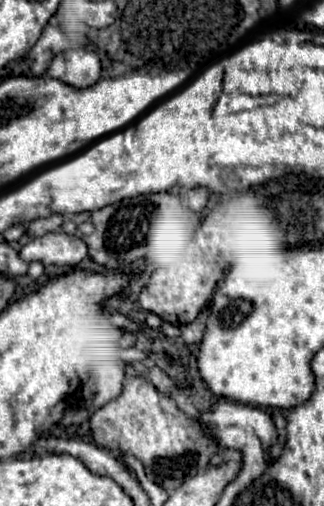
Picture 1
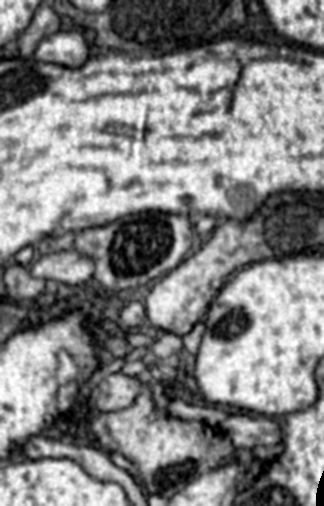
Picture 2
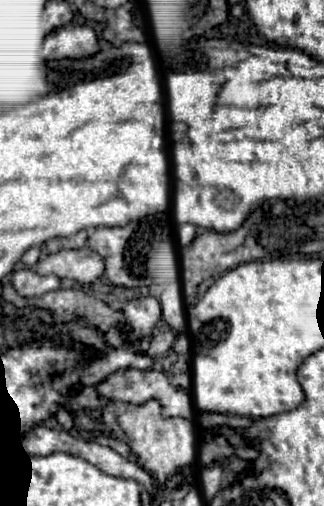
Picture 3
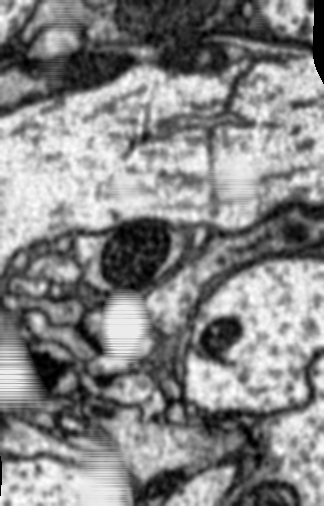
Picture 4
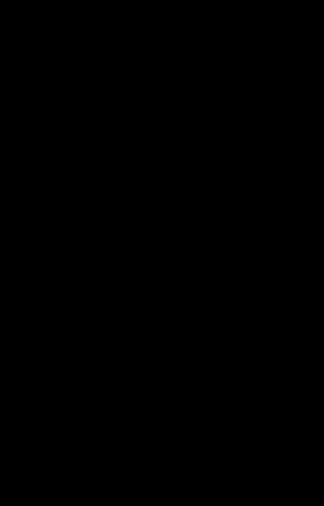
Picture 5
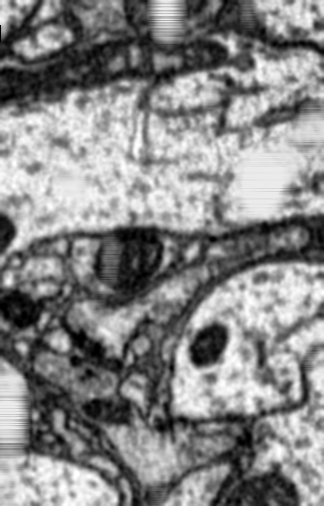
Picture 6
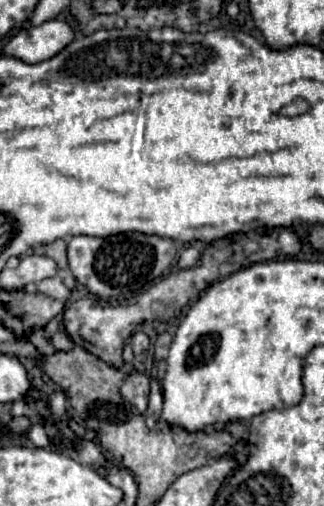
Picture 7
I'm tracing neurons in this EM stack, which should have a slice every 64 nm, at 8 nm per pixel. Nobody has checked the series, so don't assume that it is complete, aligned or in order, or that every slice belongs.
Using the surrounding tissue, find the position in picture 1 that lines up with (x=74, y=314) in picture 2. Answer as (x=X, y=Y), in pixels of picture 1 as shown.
(x=62, y=297)

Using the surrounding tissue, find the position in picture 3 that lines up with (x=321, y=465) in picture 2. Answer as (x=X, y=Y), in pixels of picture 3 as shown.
(x=315, y=466)

